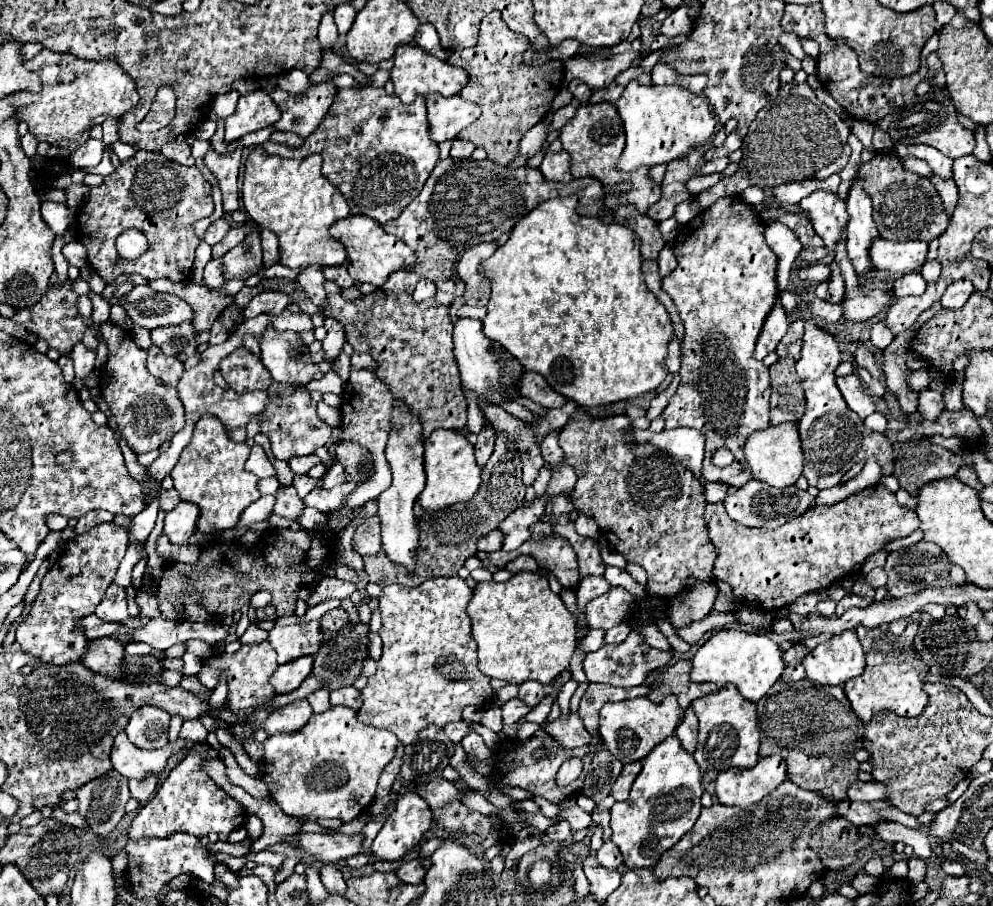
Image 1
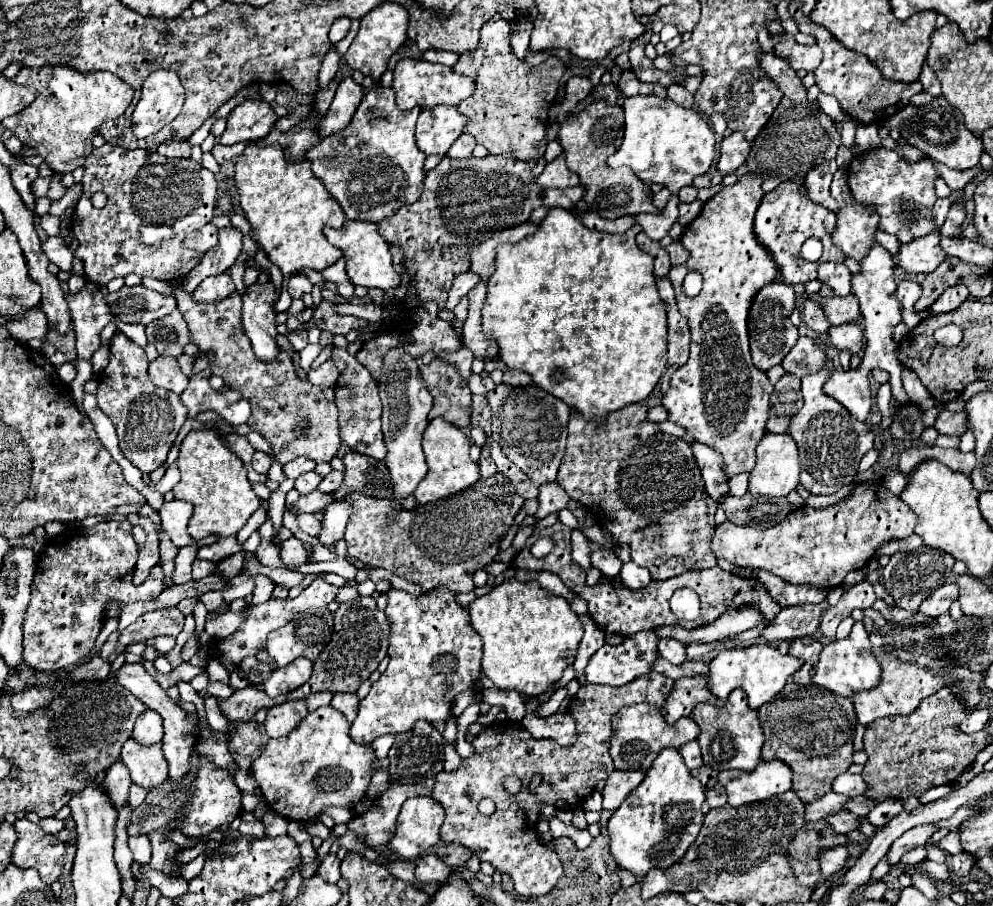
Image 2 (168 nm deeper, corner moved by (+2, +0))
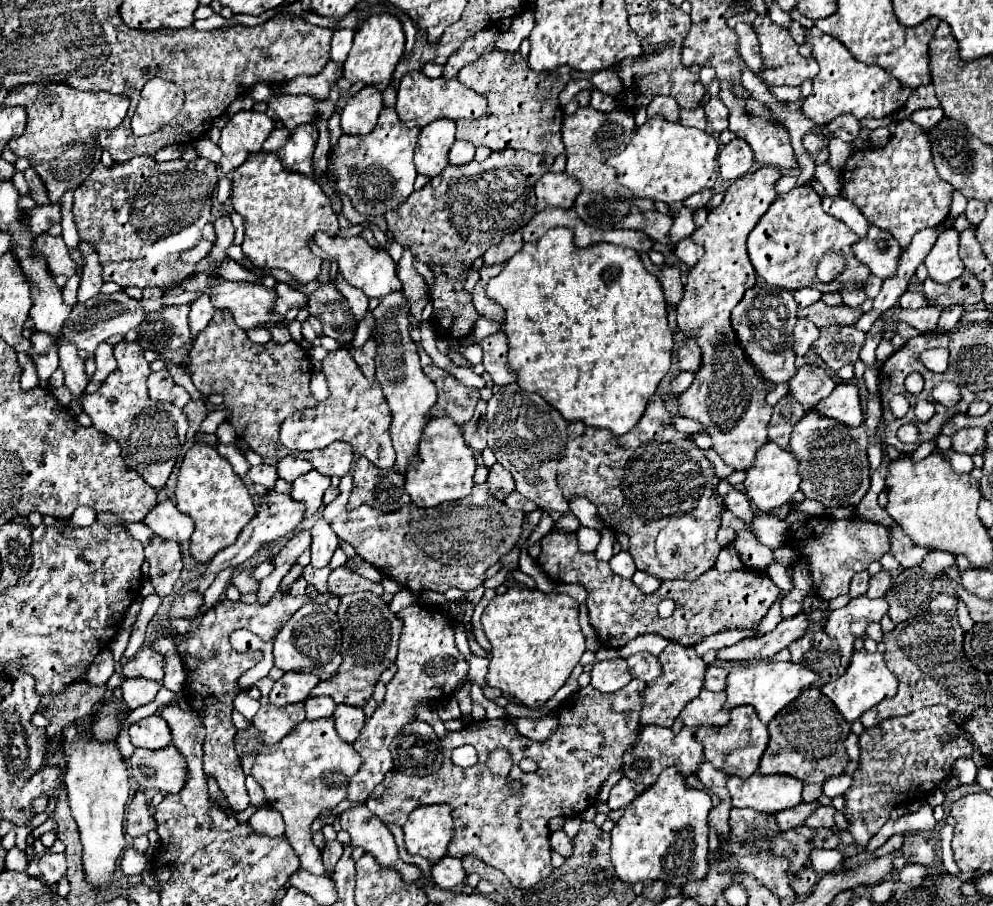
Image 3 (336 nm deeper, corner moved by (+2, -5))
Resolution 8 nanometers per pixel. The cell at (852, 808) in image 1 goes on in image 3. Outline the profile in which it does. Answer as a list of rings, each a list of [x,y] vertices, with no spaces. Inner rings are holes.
[[[817,801],[813,803],[801,803],[795,809],[785,809],[783,813],[775,813],[775,821],[779,825],[779,831],[789,831],[793,827],[803,825],[803,821],[819,807]]]

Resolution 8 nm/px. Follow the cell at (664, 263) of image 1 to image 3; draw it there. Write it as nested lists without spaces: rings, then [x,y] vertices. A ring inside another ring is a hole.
[[[685,237],[685,239],[681,239],[681,241],[677,243],[675,255],[677,255],[677,259],[679,259],[681,263],[693,267],[693,265],[697,265],[697,261],[703,257],[703,247],[701,247],[701,245],[695,245],[695,243],[691,241],[691,237]]]

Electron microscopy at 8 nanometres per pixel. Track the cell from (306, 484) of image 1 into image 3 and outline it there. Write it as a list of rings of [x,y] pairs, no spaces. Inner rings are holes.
[[[315,469],[293,481],[291,497],[293,497],[293,501],[301,501],[305,505],[303,517],[313,517],[319,511],[319,507],[323,503],[323,493],[329,487],[331,487],[331,479],[321,473],[315,473]]]

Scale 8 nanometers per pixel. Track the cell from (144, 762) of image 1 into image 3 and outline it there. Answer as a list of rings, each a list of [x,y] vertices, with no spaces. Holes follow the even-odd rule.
[[[175,745],[159,751],[135,749],[131,757],[131,777],[143,789],[179,793],[187,781],[187,763]]]

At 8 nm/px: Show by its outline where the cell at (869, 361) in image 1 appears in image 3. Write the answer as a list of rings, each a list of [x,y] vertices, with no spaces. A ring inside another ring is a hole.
[[[831,325],[821,329],[821,335],[813,343],[813,349],[831,371],[837,371],[843,365],[855,363],[859,359],[863,341],[865,333],[857,331],[853,325]]]

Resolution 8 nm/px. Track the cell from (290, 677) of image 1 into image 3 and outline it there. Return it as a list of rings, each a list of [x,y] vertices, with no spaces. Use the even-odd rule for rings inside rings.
[[[285,673],[281,679],[275,681],[269,699],[275,705],[289,705],[289,703],[303,703],[311,689],[319,685],[319,677],[311,673]]]

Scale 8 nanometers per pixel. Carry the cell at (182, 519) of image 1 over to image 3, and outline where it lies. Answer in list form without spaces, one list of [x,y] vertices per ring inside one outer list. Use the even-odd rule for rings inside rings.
[[[159,501],[143,519],[143,523],[159,533],[163,539],[173,539],[179,543],[189,541],[193,533],[193,521],[185,513],[181,513],[173,501]]]

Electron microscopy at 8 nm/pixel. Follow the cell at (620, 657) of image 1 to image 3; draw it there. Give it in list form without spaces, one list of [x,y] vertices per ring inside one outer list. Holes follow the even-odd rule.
[[[621,657],[615,661],[595,663],[591,671],[591,685],[603,693],[615,693],[623,685],[627,685],[631,679],[633,677],[627,671],[627,661]]]

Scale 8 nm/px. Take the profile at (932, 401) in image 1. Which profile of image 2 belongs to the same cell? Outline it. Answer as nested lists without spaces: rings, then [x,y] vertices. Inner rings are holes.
[[[939,406],[935,428],[939,430],[939,434],[961,436],[965,432],[965,412],[955,414],[955,412],[949,412],[945,406]]]

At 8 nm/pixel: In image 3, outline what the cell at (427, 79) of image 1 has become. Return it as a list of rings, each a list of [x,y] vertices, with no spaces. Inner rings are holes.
[[[411,71],[401,79],[399,91],[397,91],[397,115],[399,119],[409,127],[425,127],[431,121],[437,119],[479,119],[487,113],[487,99],[479,93],[467,89],[457,79],[429,79],[423,73]]]

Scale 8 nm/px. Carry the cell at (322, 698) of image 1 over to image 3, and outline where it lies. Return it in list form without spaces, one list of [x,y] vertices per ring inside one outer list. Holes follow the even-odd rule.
[[[309,697],[305,701],[307,719],[321,719],[321,717],[333,717],[335,703],[331,697]]]

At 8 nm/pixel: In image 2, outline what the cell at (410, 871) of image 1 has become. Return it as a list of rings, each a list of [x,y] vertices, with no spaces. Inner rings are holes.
[[[433,852],[423,854],[421,858],[415,860],[415,878],[423,884],[443,882],[443,880],[447,880],[449,872],[451,872],[451,866],[447,866],[443,860],[439,860]]]

